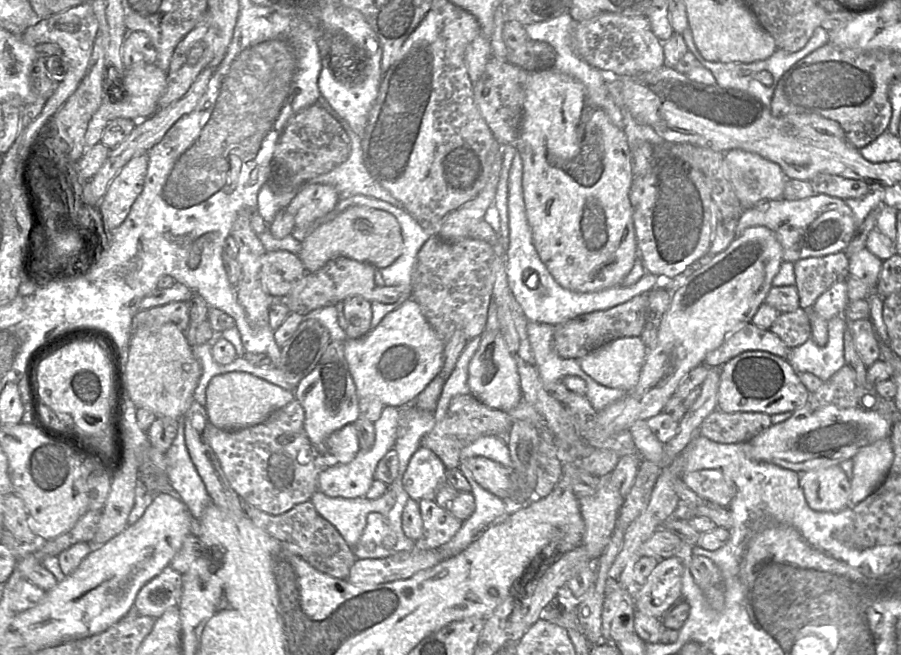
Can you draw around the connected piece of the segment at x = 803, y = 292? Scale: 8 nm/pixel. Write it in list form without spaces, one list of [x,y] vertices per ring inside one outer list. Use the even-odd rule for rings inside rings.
[[[845,251],[796,261],[795,286],[800,307],[809,309],[833,284],[845,281],[850,275],[849,266],[849,258]]]

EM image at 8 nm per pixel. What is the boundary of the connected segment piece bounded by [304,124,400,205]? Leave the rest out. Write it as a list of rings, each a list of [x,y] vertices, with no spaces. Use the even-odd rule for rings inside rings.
[[[344,124],[344,126],[348,127],[351,139],[351,150],[348,158],[329,172],[317,175],[304,183],[306,185],[332,185],[339,193],[339,198],[364,195],[400,205],[367,171],[362,157],[361,136],[352,131],[348,125]]]

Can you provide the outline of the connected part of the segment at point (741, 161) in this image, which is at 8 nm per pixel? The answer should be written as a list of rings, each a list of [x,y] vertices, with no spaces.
[[[741,149],[727,151],[724,161],[728,179],[744,210],[783,198],[788,178],[778,164]]]

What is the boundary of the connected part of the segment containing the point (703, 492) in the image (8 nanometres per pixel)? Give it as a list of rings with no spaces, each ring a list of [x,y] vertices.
[[[715,469],[682,473],[681,479],[690,490],[722,507],[729,507],[736,494],[730,481]]]

